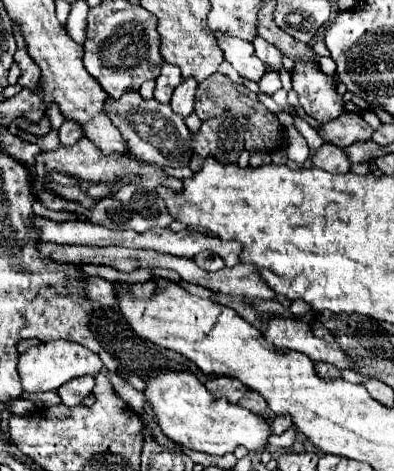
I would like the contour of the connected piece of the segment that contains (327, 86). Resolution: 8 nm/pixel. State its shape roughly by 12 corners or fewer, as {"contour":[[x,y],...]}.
{"contour":[[295,61],[291,79],[315,121],[345,111],[343,97],[317,63]]}

